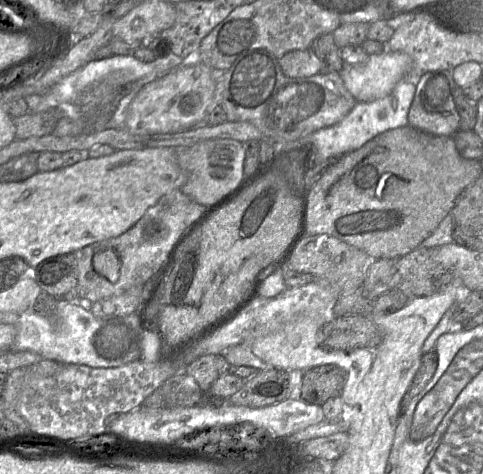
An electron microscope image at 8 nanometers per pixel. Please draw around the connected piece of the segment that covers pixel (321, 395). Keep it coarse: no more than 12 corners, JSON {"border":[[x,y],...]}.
{"border":[[330,363],[302,372],[298,397],[322,405],[341,396],[346,371]]}

